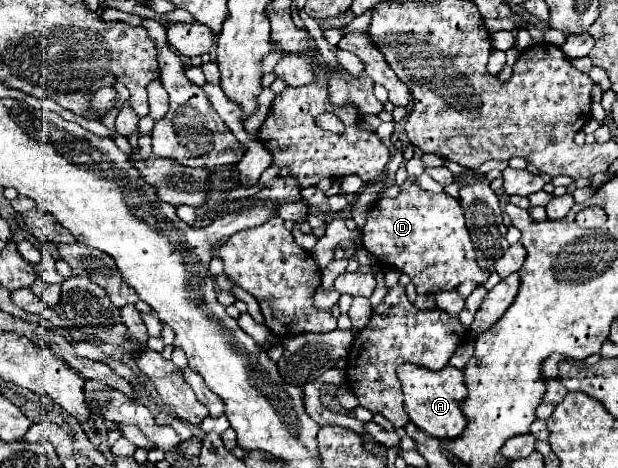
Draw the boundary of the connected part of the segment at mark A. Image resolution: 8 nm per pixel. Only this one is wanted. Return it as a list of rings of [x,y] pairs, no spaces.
[[[400,365],[398,379],[404,391],[404,409],[414,425],[420,431],[436,437],[436,439],[456,439],[468,425],[466,415],[462,415],[462,403],[468,397],[468,389],[464,385],[464,375],[460,369],[446,365],[440,371],[428,371],[418,365]]]

